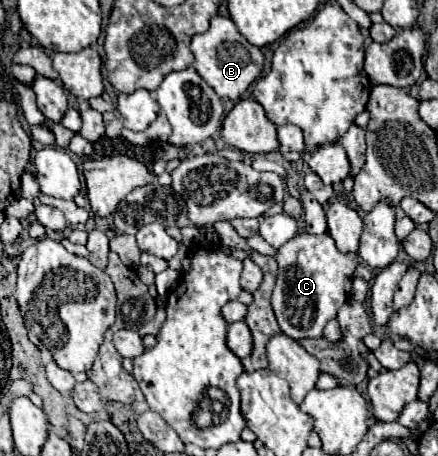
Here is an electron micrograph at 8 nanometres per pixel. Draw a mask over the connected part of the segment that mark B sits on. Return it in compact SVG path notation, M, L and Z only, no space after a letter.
M215 16L211 18L211 26L203 34L195 34L191 40L191 52L193 52L193 67L197 74L221 96L229 100L237 100L253 80L259 78L263 70L263 52L249 44L237 30L231 18L227 16Z

